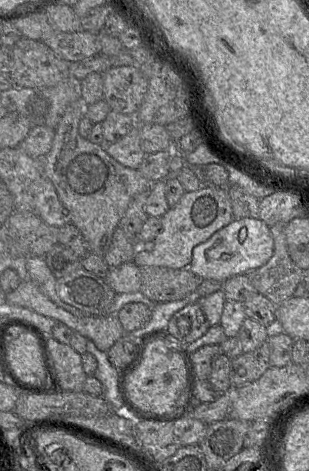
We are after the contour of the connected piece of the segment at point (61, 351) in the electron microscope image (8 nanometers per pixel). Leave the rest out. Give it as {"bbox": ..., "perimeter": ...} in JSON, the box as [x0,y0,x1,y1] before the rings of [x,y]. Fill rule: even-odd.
{"bbox":[47,335,87,391],"perimeter":[[[47,335],[47,344],[58,378],[59,390],[82,391],[87,375],[83,369],[81,355],[69,344],[60,343],[51,335]]]}

